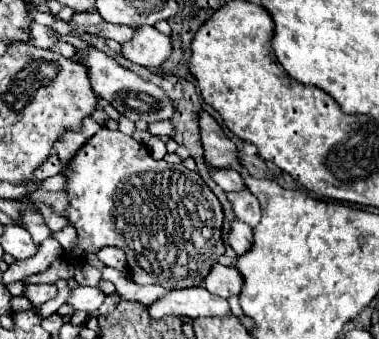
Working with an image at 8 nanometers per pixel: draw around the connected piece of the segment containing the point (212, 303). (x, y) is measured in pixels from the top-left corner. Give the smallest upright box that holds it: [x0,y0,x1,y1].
[149,286,231,318]

